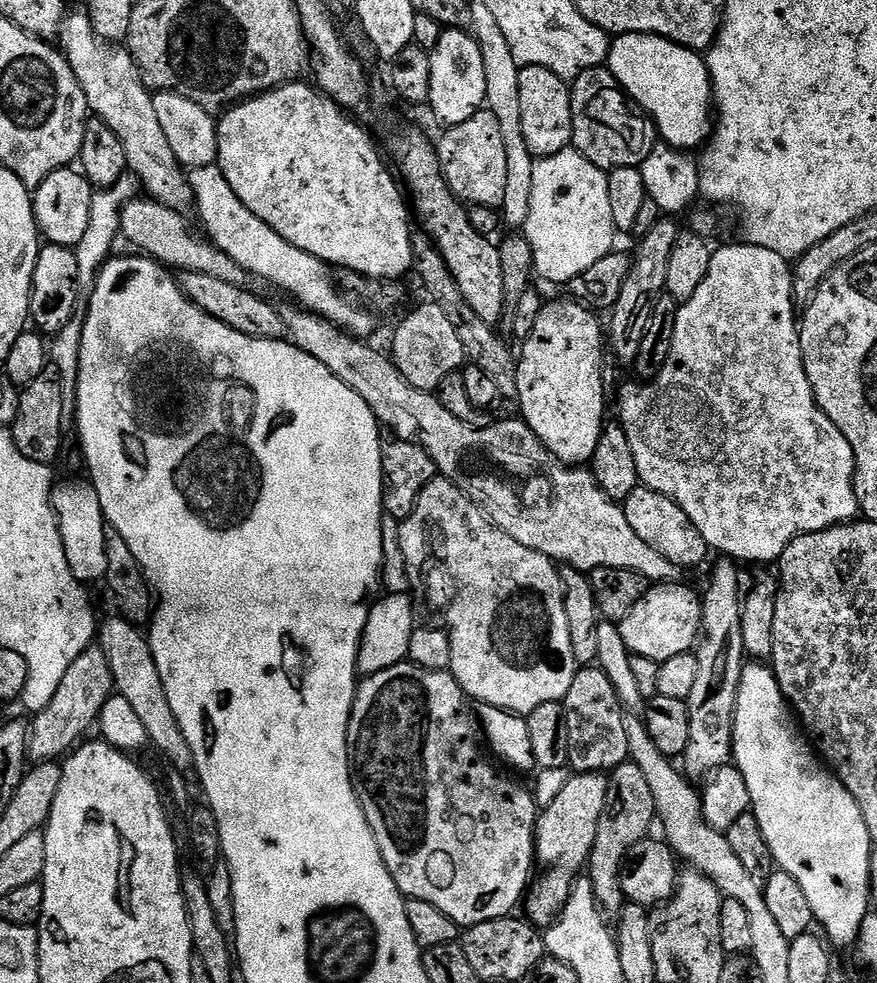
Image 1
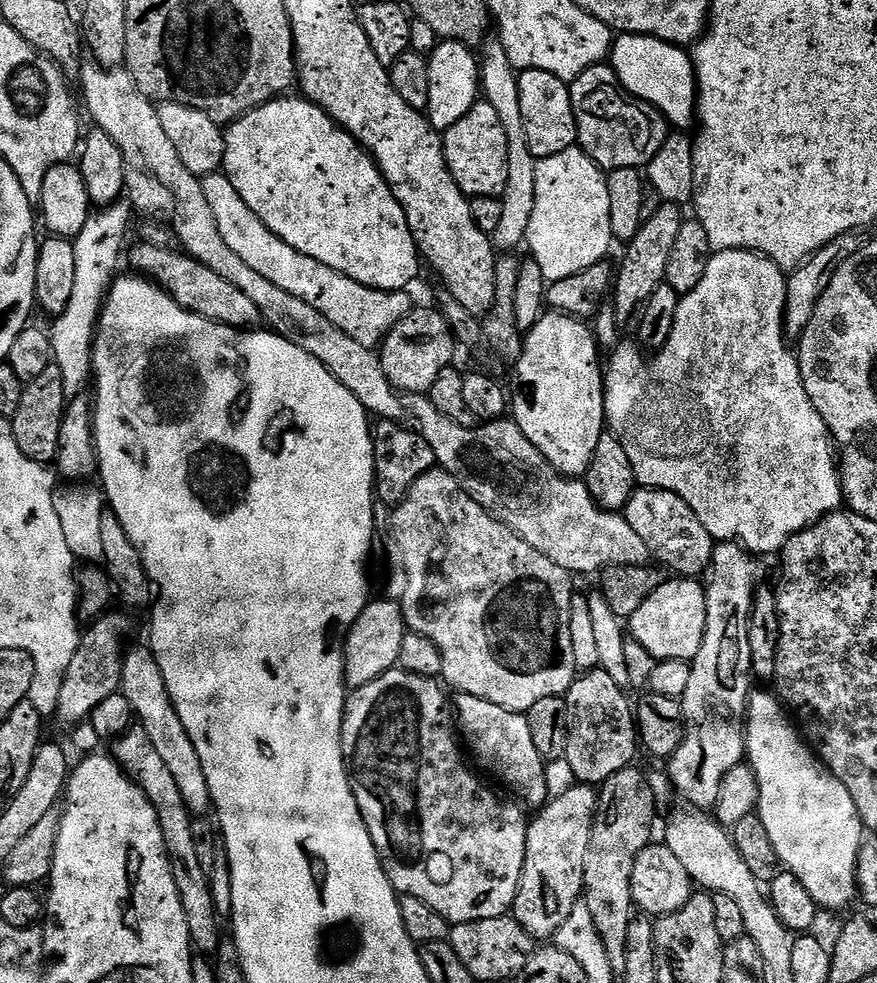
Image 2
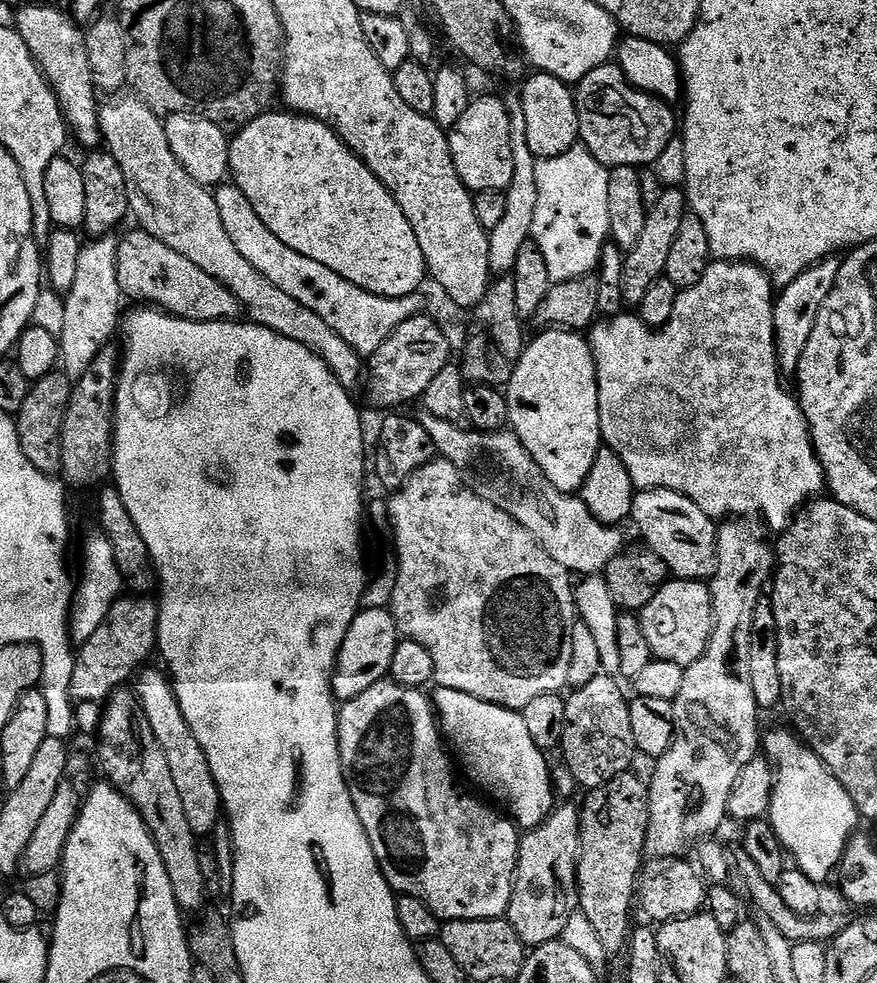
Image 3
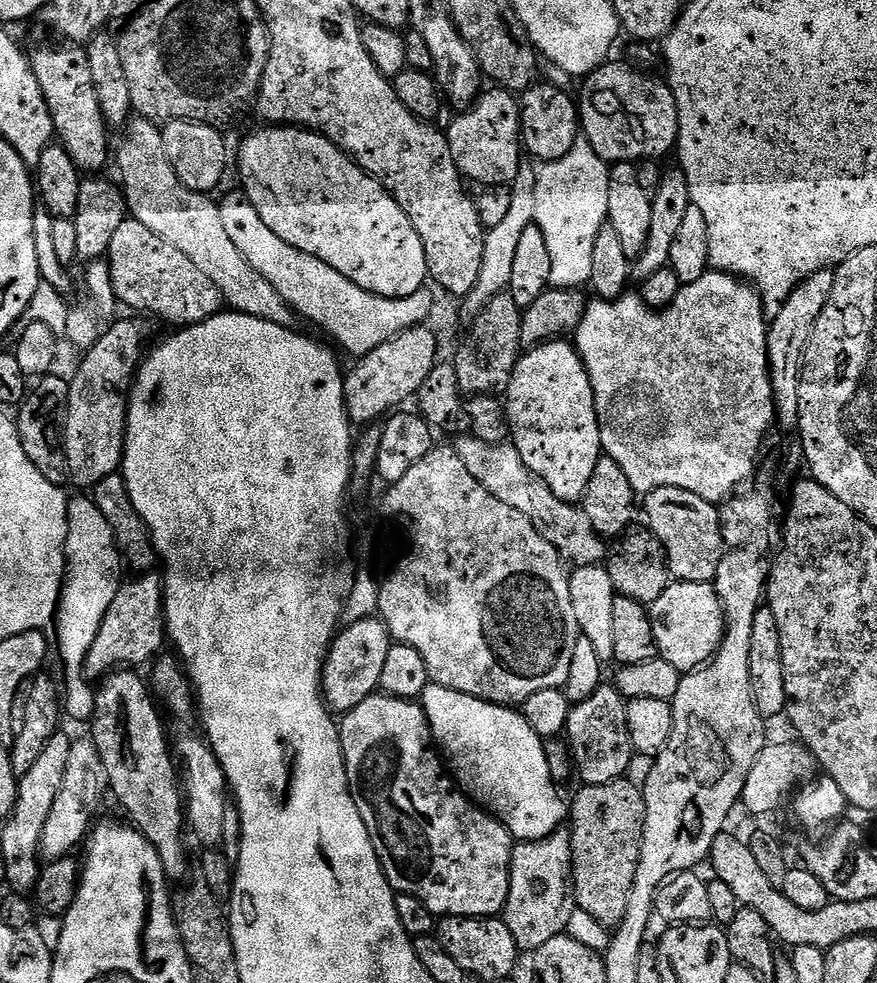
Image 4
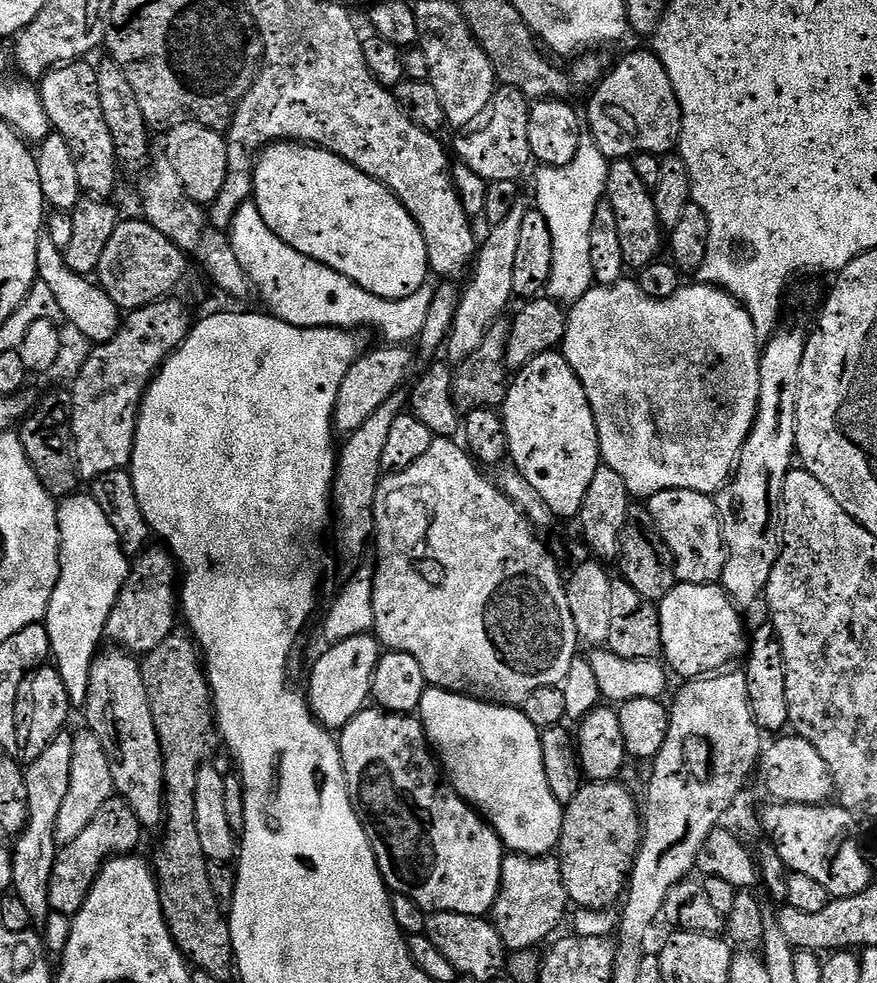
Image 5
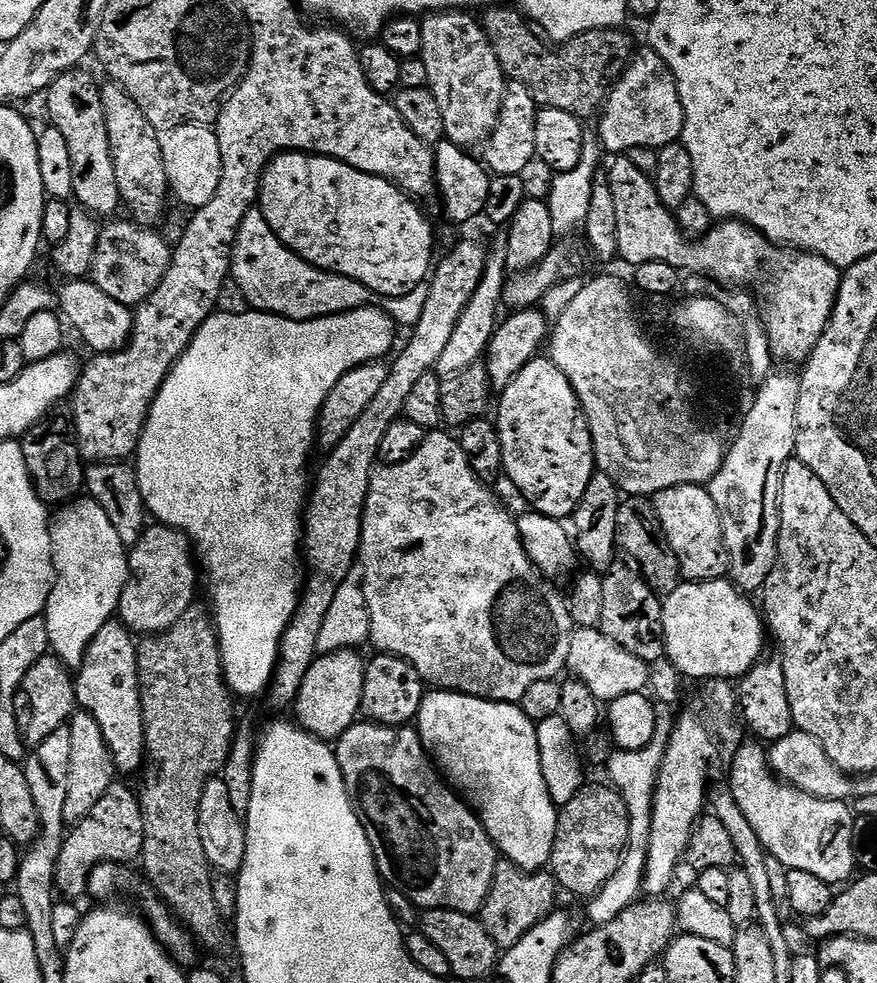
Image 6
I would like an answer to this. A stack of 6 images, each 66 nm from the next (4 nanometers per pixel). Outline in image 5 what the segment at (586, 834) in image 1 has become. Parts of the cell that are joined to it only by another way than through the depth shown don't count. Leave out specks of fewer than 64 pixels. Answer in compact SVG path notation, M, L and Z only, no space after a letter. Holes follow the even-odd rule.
M505 855L502 862L502 882L490 919L498 930L509 953L535 949L569 915L568 891L562 882L559 859L546 856Z

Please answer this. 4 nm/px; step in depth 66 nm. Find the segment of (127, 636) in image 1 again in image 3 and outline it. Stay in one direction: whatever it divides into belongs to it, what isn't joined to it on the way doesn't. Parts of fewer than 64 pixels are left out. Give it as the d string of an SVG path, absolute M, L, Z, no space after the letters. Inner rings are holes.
M145 667L135 677L134 691L140 705L146 710L146 718L150 718L150 726L154 730L154 736L158 738L158 746L162 746L162 754L166 754L170 774L178 786L178 794L182 798L182 806L190 822L190 830L194 830L197 838L211 837L222 820L218 782L214 780L206 753L202 751L202 746L198 746L198 738L194 738L194 730L190 730L182 714L182 706L178 702L176 691L172 689L171 679L159 667L152 667Z

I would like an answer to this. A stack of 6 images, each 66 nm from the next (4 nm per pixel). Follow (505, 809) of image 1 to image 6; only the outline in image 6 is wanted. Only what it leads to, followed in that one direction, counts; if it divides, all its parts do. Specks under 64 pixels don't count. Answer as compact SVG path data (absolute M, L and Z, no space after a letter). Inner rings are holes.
M357 722L335 741L334 751L348 796L358 813L358 822L362 822L362 830L366 830L366 838L370 838L381 881L388 888L402 890L420 910L445 908L479 913L494 882L496 847L475 812L442 779L415 727L391 728L385 724Z

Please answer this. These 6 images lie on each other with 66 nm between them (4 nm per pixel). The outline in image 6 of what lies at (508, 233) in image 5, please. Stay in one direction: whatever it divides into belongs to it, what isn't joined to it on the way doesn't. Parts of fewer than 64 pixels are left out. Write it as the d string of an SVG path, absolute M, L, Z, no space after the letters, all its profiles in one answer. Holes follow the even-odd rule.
M497 246L488 252L488 261L482 274L482 282L478 282L478 290L474 290L474 298L466 310L462 310L462 318L458 318L458 326L454 326L454 334L450 343L446 345L444 353L438 358L434 369L441 381L454 378L456 375L466 371L468 367L481 363L485 359L490 338L496 333L496 326L502 316L502 305L504 302L504 287L509 278L508 255L503 247Z

